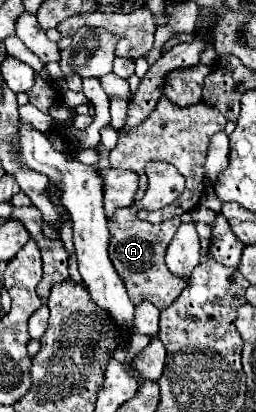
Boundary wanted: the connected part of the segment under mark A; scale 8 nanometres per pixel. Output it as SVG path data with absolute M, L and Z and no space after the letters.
M137 206L129 208L119 208L115 216L109 220L109 232L111 232L111 242L109 242L109 258L121 276L121 280L127 286L127 294L135 306L139 306L143 300L155 304L159 310L167 308L173 304L173 300L181 294L181 290L187 286L187 280L179 280L177 276L171 276L165 266L165 252L169 242L173 240L177 228L179 228L179 218L171 218L159 224L143 222L135 218Z

